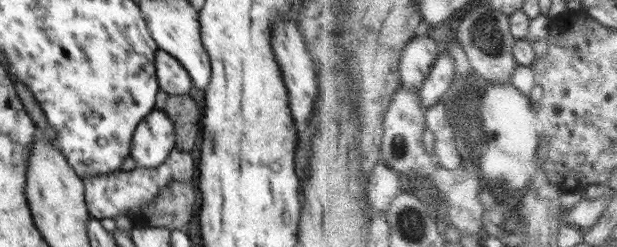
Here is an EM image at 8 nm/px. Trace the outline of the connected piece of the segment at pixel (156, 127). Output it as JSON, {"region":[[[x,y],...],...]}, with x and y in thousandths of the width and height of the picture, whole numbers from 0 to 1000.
{"region":[[[256,441],[222,502],[216,534],[211,632],[225,676],[258,676],[280,611],[285,575],[280,494]]]}

